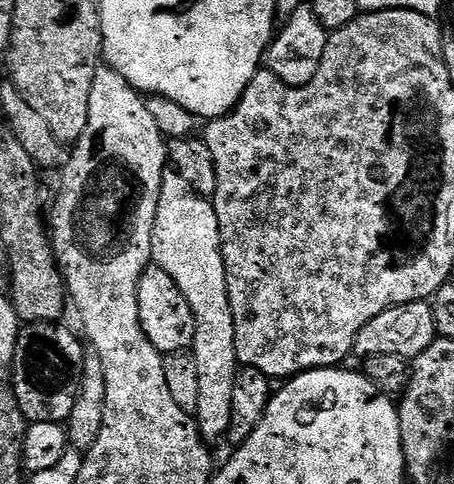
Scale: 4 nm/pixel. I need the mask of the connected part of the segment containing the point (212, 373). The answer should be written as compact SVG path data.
M176 174L170 175L167 182L162 183L161 191L157 194L157 213L151 234L151 260L156 267L162 268L167 274L171 274L175 286L179 286L183 298L187 298L193 311L193 317L197 323L197 336L193 340L191 355L199 374L199 386L195 397L195 405L197 404L195 419L202 437L206 441L214 442L213 440L219 439L220 436L222 439L228 433L231 420L233 383L239 371L239 361L235 350L235 326L229 305L225 259L221 253L219 218L213 209L212 199L197 195Z

